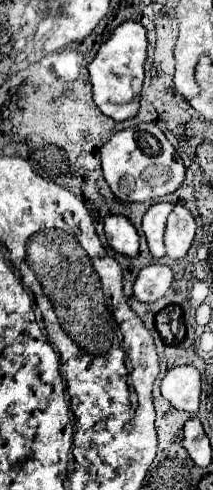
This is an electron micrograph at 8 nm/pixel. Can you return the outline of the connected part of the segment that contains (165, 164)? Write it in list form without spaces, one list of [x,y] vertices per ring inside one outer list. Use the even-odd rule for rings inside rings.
[[[139,123],[129,129],[117,131],[101,147],[101,167],[103,177],[115,197],[133,203],[153,201],[167,193],[173,193],[185,179],[185,167],[179,153],[155,123]]]

